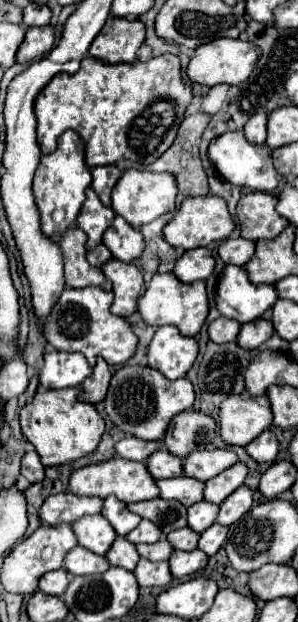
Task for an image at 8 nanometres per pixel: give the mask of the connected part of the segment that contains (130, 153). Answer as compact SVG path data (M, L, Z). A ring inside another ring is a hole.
M174 54L132 64L104 64L86 56L76 74L56 74L36 96L38 146L42 154L50 154L58 136L74 130L86 144L84 160L88 168L114 164L124 158L152 164L172 146L190 100L192 88L186 84L180 60Z

